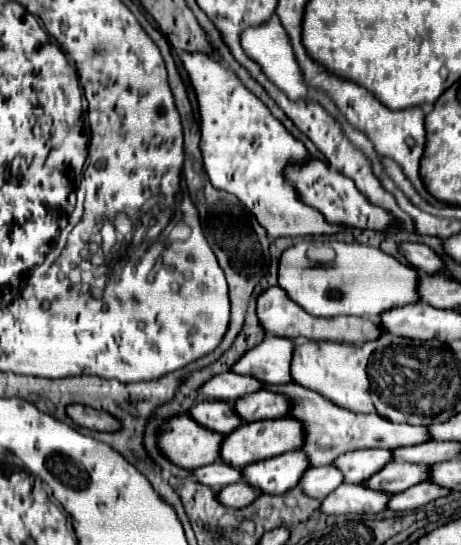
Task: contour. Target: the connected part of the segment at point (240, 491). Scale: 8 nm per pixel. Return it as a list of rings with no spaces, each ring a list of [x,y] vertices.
[[[243,480],[219,490],[219,502],[223,502],[229,508],[245,508],[251,502],[255,502],[255,498],[259,498],[259,496],[261,496],[261,492]]]

